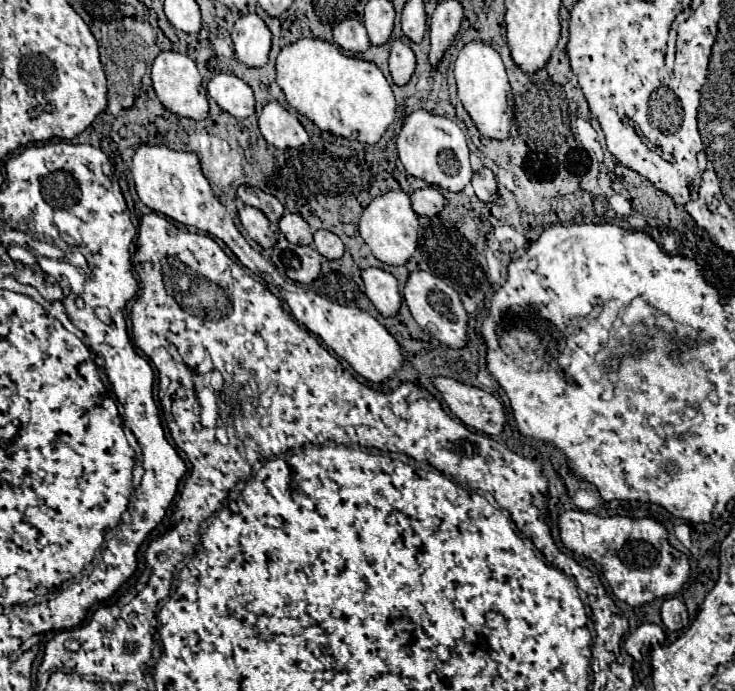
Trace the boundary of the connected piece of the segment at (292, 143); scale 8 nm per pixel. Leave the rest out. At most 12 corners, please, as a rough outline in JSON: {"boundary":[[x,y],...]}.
{"boundary":[[278,101],[264,105],[258,127],[278,149],[298,149],[310,139]]}

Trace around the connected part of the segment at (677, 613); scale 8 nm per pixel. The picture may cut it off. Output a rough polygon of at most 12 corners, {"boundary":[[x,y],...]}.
{"boundary":[[676,597],[662,605],[662,623],[670,631],[688,627],[686,605]]}

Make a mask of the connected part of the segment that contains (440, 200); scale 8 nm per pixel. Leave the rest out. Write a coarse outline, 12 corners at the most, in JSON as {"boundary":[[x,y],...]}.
{"boundary":[[436,187],[412,193],[416,215],[434,217],[444,209]]}

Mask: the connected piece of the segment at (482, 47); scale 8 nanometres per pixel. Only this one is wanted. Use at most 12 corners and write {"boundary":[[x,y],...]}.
{"boundary":[[482,41],[462,47],[458,97],[486,139],[510,137],[510,83]]}

